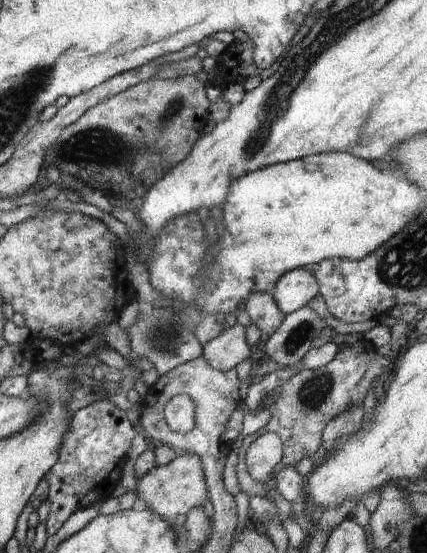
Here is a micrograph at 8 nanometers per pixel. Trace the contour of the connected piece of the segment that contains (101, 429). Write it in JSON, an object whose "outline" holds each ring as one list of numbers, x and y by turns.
{"outline":[[106,399,92,403,88,407,82,407,74,413,71,417,69,431,64,435,61,442,58,461,44,477,49,484,47,499,51,504,50,513,45,523,48,536,55,535,76,511,97,502,102,503,102,501,112,497,115,488,118,487,121,471,131,449,132,440,136,435,137,431,129,421,127,413,121,411]]}

